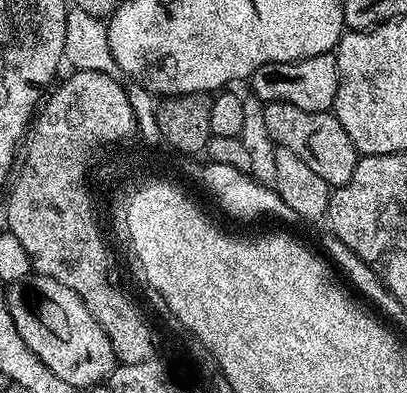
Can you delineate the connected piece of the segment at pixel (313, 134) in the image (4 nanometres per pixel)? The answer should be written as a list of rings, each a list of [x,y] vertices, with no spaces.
[[[269,102],[264,107],[264,115],[266,128],[277,147],[294,152],[294,156],[306,160],[311,170],[318,172],[318,176],[322,176],[329,187],[346,184],[346,180],[354,176],[358,151],[346,134],[346,128],[342,128],[342,124],[336,119],[335,113],[302,112],[302,108],[294,108],[294,104]]]

